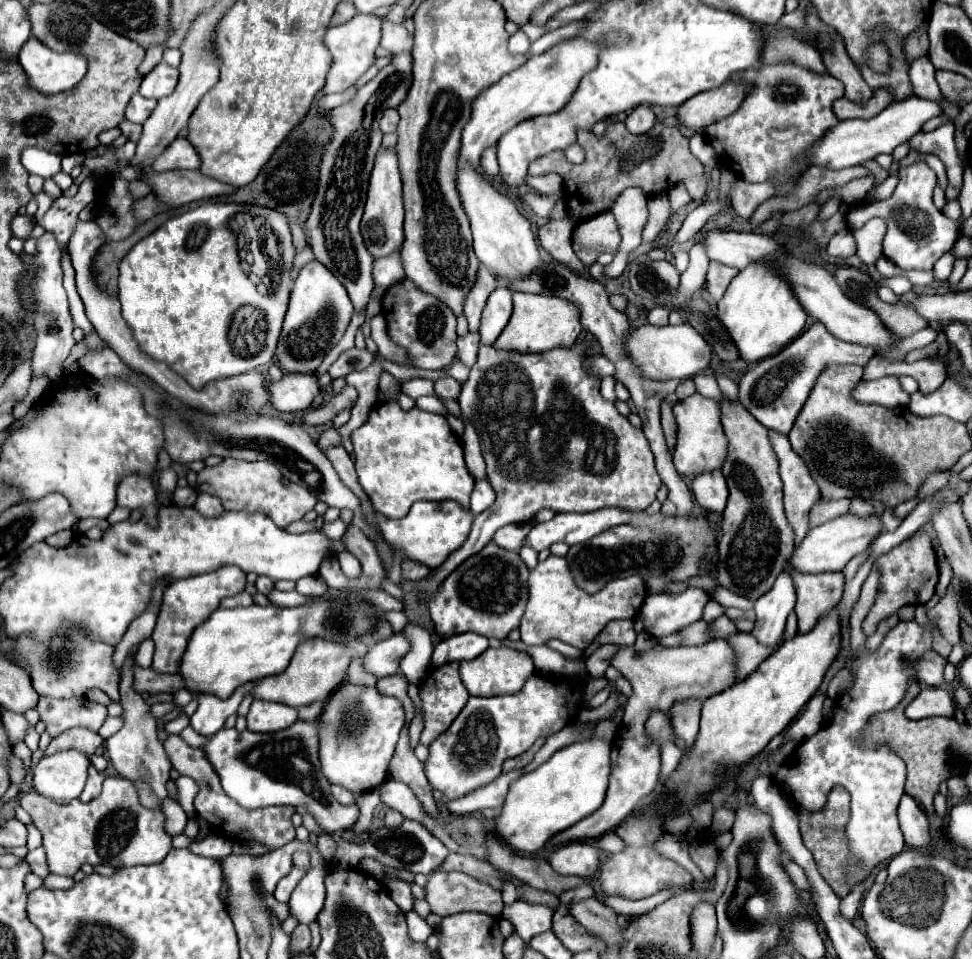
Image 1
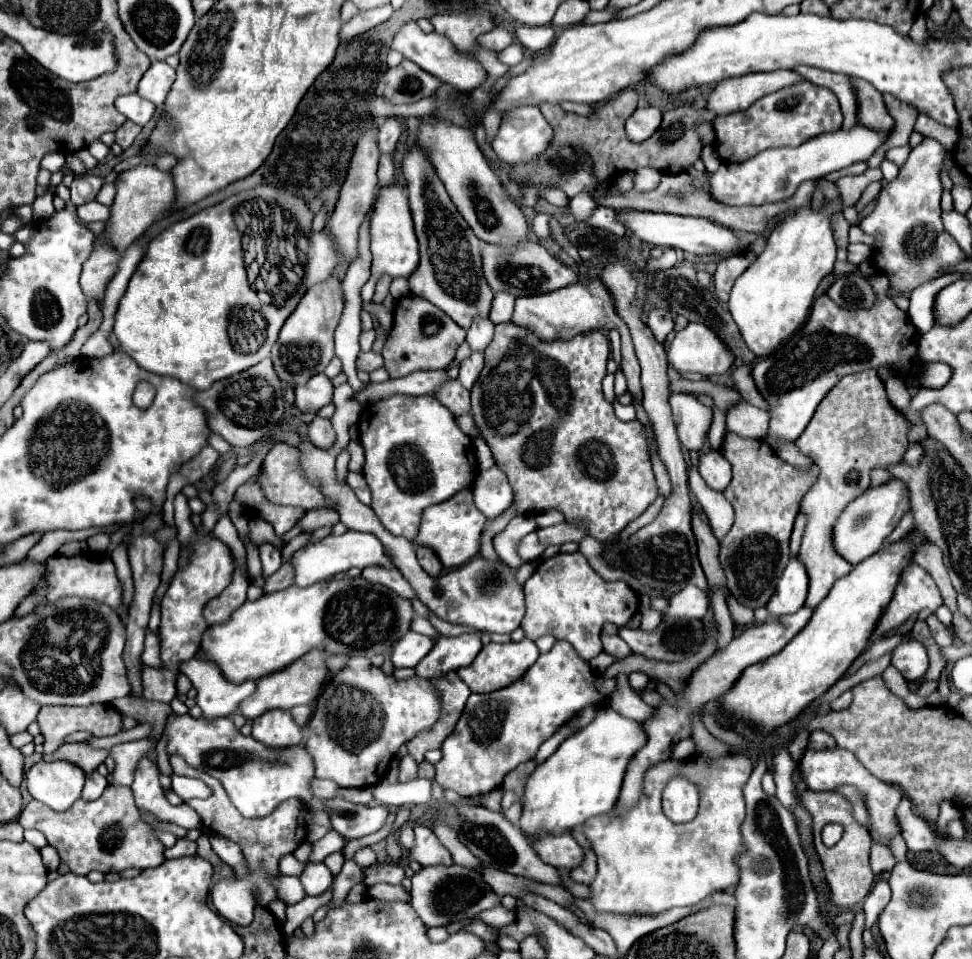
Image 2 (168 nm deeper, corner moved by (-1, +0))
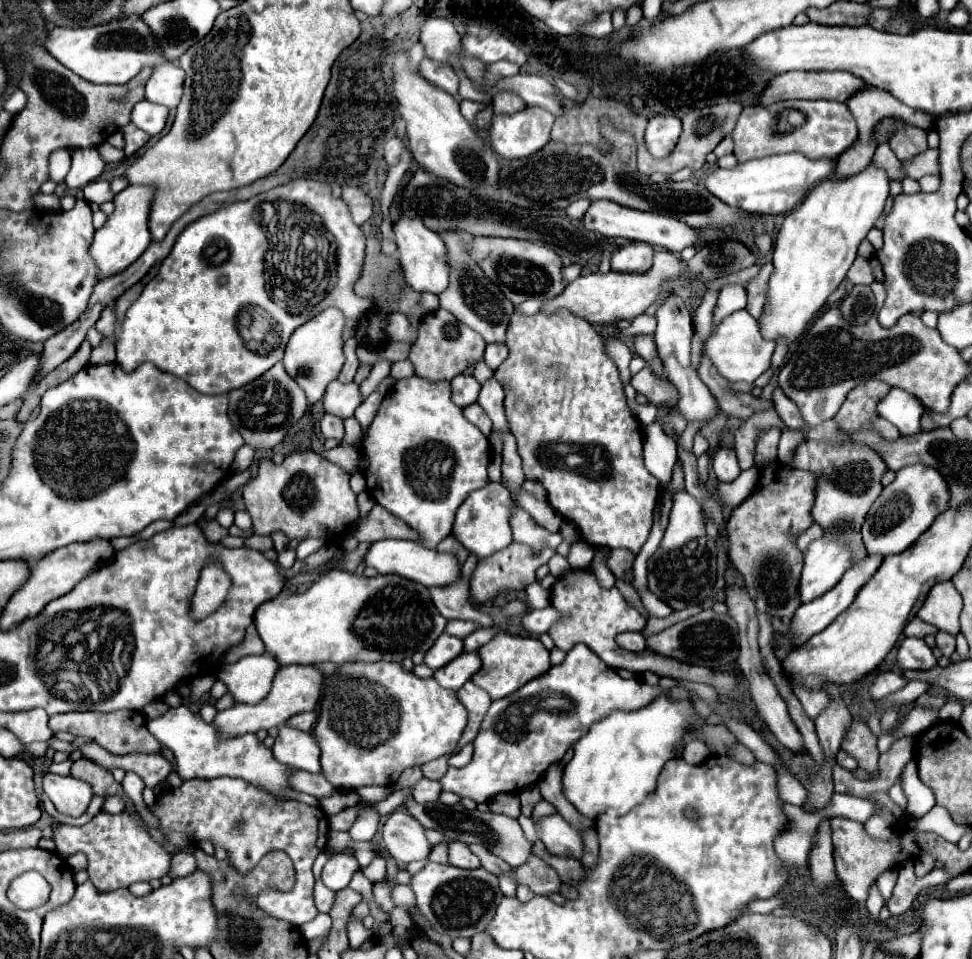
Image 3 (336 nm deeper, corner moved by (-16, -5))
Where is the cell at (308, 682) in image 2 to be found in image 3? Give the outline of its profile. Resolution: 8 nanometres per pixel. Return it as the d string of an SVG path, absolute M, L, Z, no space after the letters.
M286 665L286 667L280 667L274 675L272 689L270 689L270 693L264 701L260 701L258 705L236 703L230 709L218 711L214 723L220 731L220 735L228 735L228 737L236 737L236 735L244 735L244 733L256 733L258 729L278 727L298 713L306 713L306 711L316 709L316 703L318 703L320 693L322 693L322 681L324 681L324 677L314 665Z

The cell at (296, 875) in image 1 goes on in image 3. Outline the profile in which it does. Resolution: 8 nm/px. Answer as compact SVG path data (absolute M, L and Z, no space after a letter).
M372 809L362 811L350 829L352 841L370 841L378 829L378 821L380 821L380 817Z

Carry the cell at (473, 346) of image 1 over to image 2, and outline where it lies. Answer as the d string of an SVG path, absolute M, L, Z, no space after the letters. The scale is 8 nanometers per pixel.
M471 354L471 358L467 358L465 362L461 362L459 382L461 382L467 390L471 390L473 384L477 382L481 370L483 370L483 354Z

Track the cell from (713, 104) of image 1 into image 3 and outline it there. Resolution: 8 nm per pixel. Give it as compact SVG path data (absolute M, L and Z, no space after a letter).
M790 71L768 81L758 105L772 105L786 99L846 101L860 87L864 87L864 81L846 71Z

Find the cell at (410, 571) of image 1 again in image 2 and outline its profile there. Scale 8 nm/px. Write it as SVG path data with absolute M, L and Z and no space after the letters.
M419 546L419 548L417 548L417 560L419 560L419 564L423 566L423 570L425 570L429 576L433 576L433 578L437 578L437 576L443 572L441 560L439 560L437 554L435 554L431 548L427 548L427 546Z

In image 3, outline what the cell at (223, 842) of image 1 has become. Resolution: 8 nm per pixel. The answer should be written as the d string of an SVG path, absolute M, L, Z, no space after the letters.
M180 851L172 857L172 869L170 869L170 877L184 877L196 871L196 859L194 855Z

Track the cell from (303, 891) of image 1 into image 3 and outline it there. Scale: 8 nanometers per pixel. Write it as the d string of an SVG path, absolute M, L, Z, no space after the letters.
M334 855L322 869L322 883L332 891L342 891L348 887L350 877L358 871L356 857L350 855Z

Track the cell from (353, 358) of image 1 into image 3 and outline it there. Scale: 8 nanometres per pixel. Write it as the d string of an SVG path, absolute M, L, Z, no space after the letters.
M398 361L398 363L392 363L392 369L390 369L390 375L398 381L398 379L404 379L404 377L412 377L414 375L414 367L410 361Z

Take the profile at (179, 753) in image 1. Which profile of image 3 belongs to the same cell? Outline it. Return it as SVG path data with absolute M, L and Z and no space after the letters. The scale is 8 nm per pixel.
M216 777L184 781L180 789L172 789L160 795L150 811L158 817L162 829L180 831L190 839L190 843L210 841L212 845L222 845L228 851L230 861L242 875L250 873L266 853L286 851L296 869L296 885L290 893L272 889L261 891L258 907L294 925L312 921L318 915L312 899L312 863L316 855L326 849L330 831L328 817L320 807L310 807L294 799L276 803L274 797L242 779Z

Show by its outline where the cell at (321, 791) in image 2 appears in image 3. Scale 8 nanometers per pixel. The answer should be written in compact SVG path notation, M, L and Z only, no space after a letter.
M296 771L292 777L290 777L290 785L292 789L296 791L302 791L302 793L308 793L308 795L314 795L316 799L324 799L324 797L330 797L336 789L324 779L322 773L308 773L308 771Z

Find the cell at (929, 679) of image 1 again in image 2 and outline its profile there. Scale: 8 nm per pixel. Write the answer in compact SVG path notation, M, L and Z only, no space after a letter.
M915 640L903 642L893 650L891 664L903 674L905 680L913 682L913 680L921 678L929 668L927 650L921 642L915 642Z

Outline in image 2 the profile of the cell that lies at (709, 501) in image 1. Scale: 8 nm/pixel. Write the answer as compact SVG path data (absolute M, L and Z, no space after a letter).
M709 450L699 460L699 474L703 476L703 480L707 482L709 488L723 492L725 486L729 486L731 466L725 460L725 456L721 454L721 450Z

